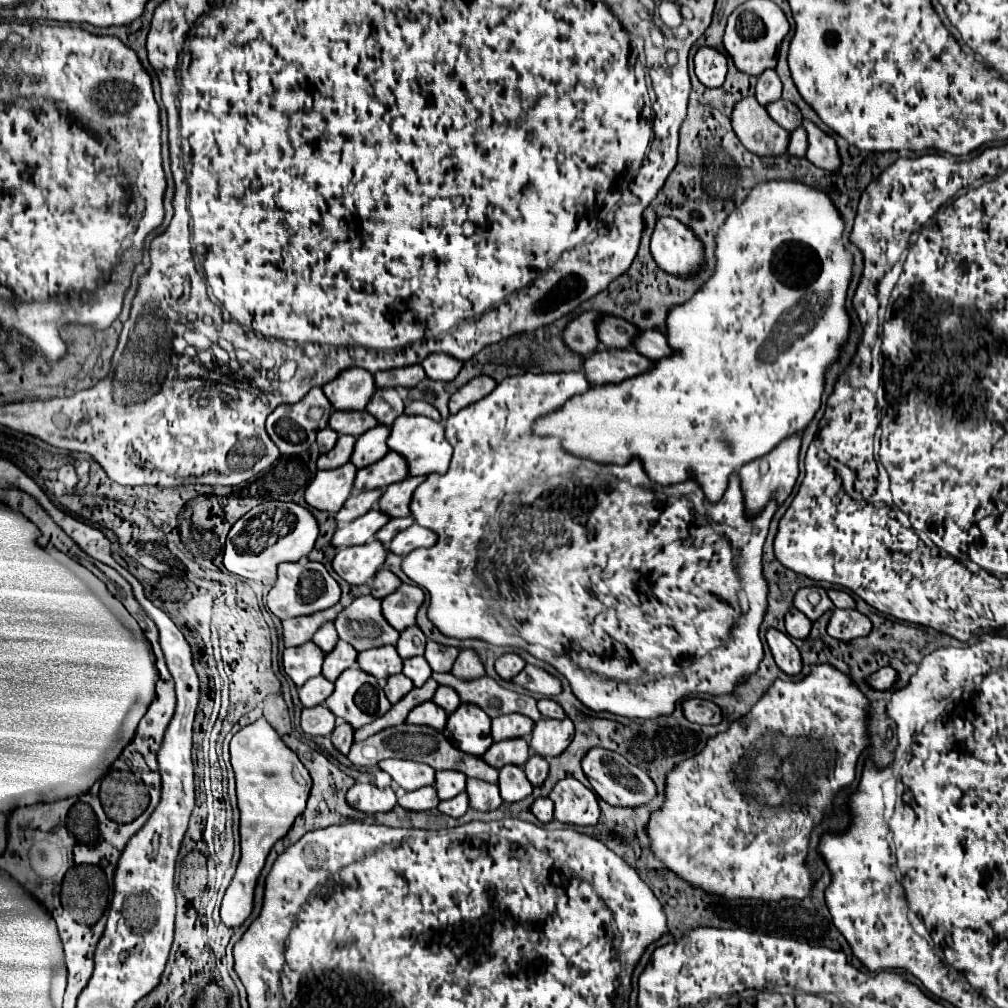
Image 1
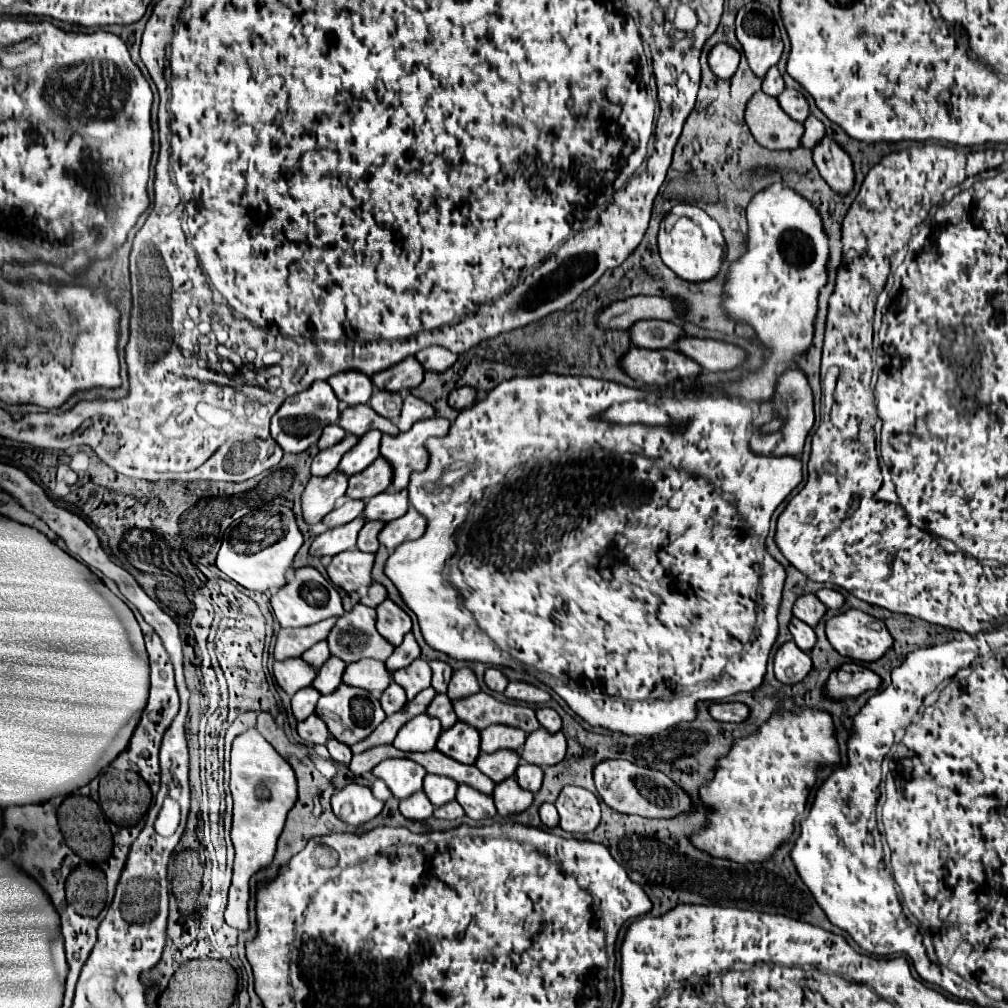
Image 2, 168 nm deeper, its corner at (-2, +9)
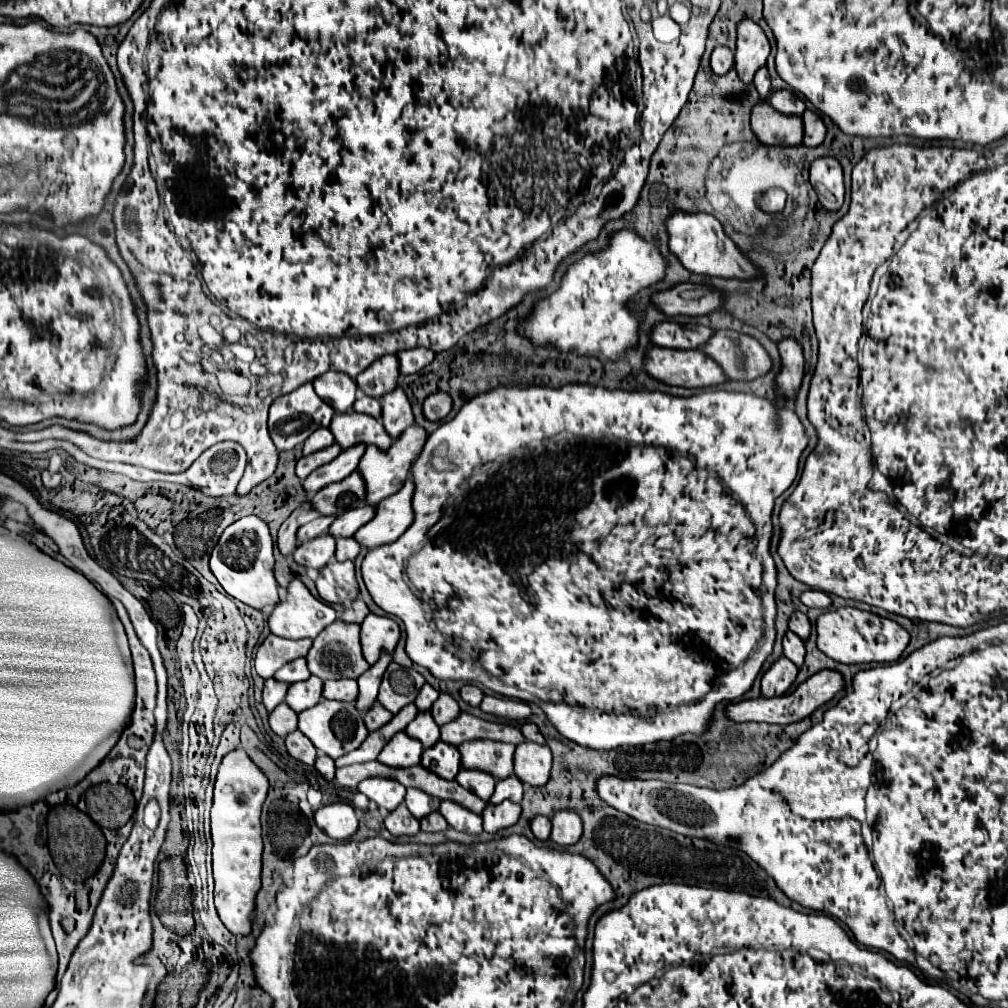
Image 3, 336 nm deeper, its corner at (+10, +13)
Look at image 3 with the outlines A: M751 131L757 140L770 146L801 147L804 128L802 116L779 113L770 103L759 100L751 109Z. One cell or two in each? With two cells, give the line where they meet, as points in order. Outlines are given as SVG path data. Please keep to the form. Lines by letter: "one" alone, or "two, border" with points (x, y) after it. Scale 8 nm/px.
A: one

